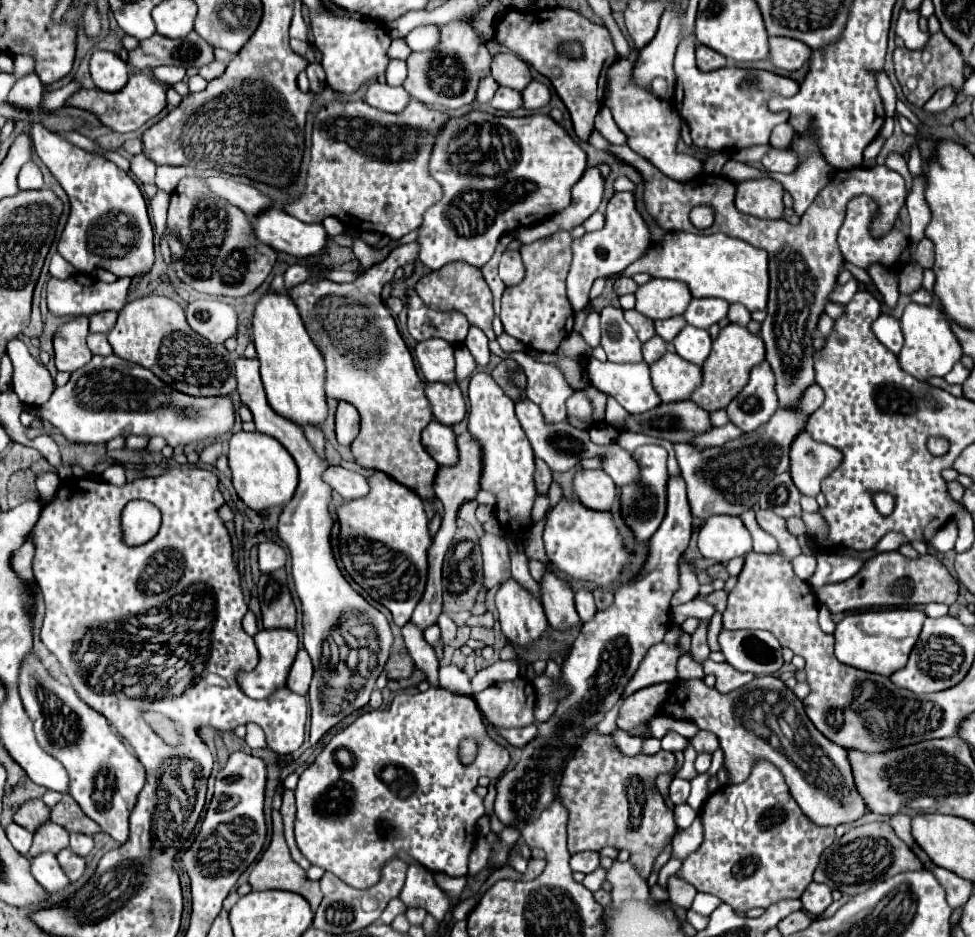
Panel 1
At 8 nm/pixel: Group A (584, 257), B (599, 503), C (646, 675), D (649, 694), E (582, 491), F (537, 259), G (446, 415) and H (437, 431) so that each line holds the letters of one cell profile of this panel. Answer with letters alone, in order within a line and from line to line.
A
B E
C
D
F
G
H

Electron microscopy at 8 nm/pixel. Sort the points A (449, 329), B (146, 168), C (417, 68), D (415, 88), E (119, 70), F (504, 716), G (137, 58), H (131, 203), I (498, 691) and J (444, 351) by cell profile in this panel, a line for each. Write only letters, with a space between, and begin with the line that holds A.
A
B
C D
E
F I
G
H
J

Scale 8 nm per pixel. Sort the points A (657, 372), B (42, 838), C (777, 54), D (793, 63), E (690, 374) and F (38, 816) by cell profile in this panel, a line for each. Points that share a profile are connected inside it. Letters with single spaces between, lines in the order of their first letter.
A E
B
C D
F

